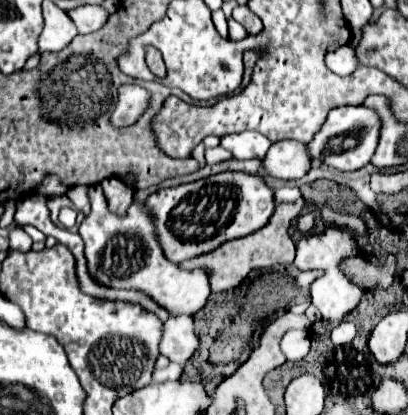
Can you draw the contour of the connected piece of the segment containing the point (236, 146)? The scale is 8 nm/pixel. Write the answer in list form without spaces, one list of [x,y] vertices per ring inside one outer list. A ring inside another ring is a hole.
[[[241,132],[241,134],[231,134],[221,138],[221,144],[233,152],[235,158],[261,158],[263,156],[263,134],[257,132]]]

